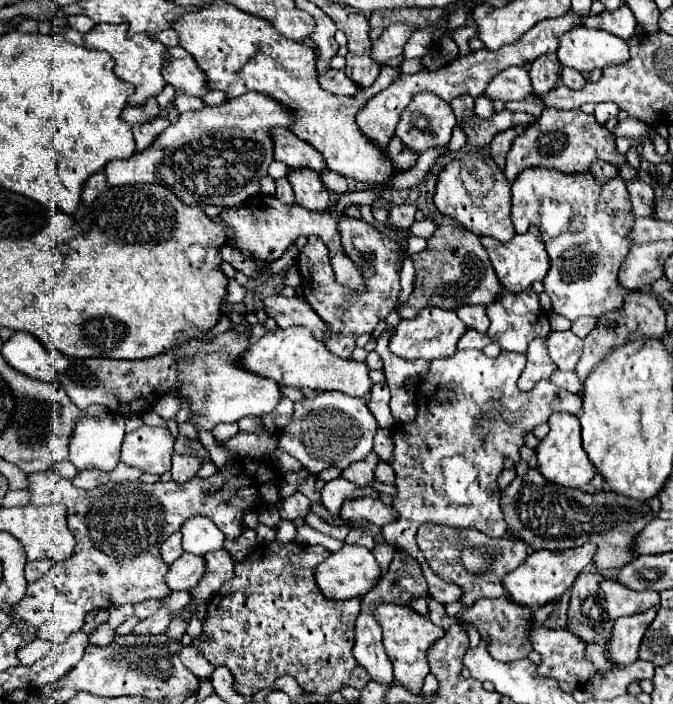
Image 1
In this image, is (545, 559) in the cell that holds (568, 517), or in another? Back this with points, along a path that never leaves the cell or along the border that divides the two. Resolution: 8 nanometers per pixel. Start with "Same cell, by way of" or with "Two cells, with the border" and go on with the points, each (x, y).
Two cells, with the border (532, 551), (542, 549), (563, 551), (582, 546), (586, 543), (592, 543), (592, 545), (596, 546), (592, 562)

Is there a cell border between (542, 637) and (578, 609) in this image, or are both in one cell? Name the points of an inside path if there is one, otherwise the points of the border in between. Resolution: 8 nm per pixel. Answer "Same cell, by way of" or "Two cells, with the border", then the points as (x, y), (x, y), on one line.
Two cells, with the border (567, 629), (585, 642), (586, 659), (595, 667), (596, 671)

